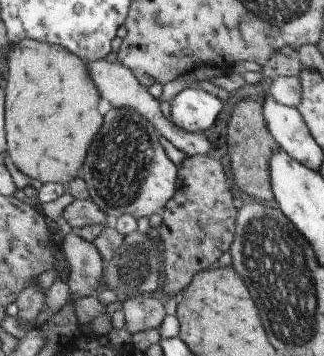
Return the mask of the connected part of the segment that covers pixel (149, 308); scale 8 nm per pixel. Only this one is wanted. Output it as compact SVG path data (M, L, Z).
M148 295L127 300L123 303L126 329L131 335L149 329L160 329L167 318L164 306L157 297L149 297Z

